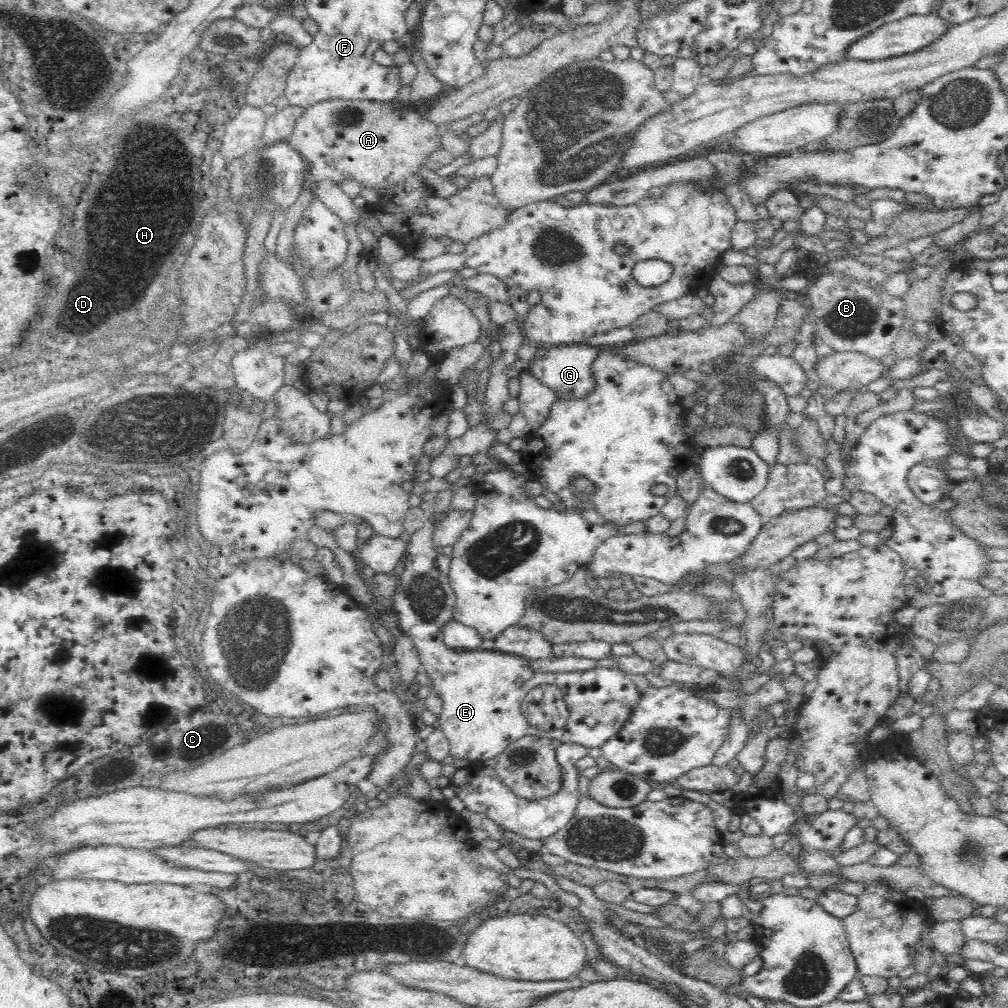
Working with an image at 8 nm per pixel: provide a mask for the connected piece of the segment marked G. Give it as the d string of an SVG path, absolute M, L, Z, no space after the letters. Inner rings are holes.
M580 343L570 345L547 346L548 352L542 360L533 359L529 372L544 386L548 386L560 399L584 399L596 389L596 380L592 373L592 364L603 348Z

